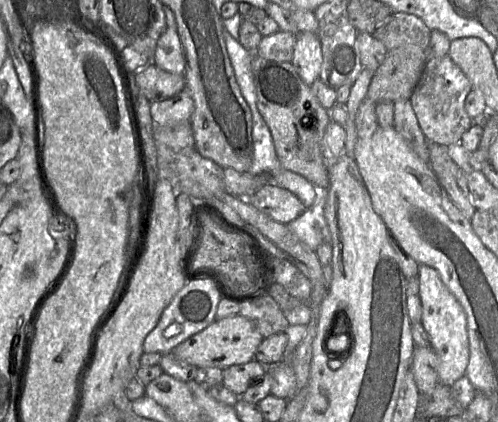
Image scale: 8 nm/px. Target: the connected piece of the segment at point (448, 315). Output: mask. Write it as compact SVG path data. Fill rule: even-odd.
M419 265L419 295L421 300L421 323L428 334L431 348L438 358L440 384L451 387L465 376L469 361L469 338L463 307L442 282L438 272L426 265Z

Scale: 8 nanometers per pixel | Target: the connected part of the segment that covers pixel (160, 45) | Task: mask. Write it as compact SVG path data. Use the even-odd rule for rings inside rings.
M166 24L157 41L152 62L162 70L184 75L186 58L176 27Z

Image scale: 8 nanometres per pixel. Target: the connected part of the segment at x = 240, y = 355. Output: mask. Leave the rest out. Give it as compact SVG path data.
M239 314L215 319L202 331L194 334L176 346L172 354L181 362L197 368L217 367L225 369L233 365L240 365L254 359L256 349L263 340L256 324Z

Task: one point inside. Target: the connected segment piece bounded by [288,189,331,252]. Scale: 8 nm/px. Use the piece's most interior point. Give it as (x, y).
(310, 227)

